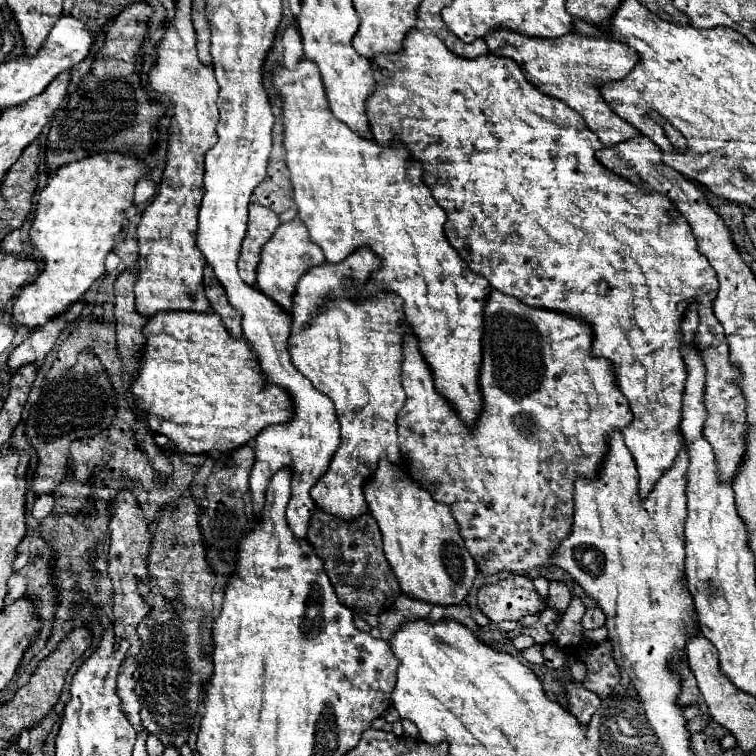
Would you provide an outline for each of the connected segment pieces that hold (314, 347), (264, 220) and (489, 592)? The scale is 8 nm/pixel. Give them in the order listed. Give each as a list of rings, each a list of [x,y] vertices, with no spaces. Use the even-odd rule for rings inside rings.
[[[357,249],[345,261],[333,265],[325,263],[315,269],[309,269],[295,291],[293,297],[293,325],[289,337],[289,353],[293,365],[315,385],[317,391],[325,393],[337,411],[337,419],[341,423],[341,445],[333,455],[333,461],[327,473],[313,485],[311,497],[319,509],[325,513],[337,513],[345,521],[353,517],[361,517],[367,513],[367,501],[363,495],[363,485],[375,475],[379,459],[385,455],[393,465],[401,465],[401,453],[397,445],[397,413],[405,403],[405,391],[401,387],[401,363],[403,363],[403,301],[393,293],[379,293],[379,297],[351,299],[345,293],[345,283],[365,285],[369,275],[379,267],[379,259],[369,249]],[[333,293],[333,299],[327,295]]]
[[[257,203],[249,205],[249,225],[247,225],[247,235],[243,239],[243,245],[241,245],[239,275],[251,287],[255,287],[255,271],[261,259],[261,249],[273,237],[279,225],[281,221],[275,211]]]
[[[513,575],[493,585],[483,585],[477,591],[479,609],[493,621],[519,621],[525,615],[539,613],[541,597],[529,577]]]

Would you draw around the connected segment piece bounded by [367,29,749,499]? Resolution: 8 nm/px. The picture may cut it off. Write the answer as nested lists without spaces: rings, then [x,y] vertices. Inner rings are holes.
[[[413,29],[413,31],[409,31],[409,35],[403,41],[403,51],[389,53],[389,55],[377,55],[375,59],[371,59],[371,67],[373,67],[375,81],[377,81],[377,89],[367,99],[367,115],[369,115],[373,137],[383,147],[389,147],[393,141],[403,143],[405,149],[411,153],[411,159],[421,163],[425,185],[431,189],[431,195],[437,201],[437,205],[441,205],[447,213],[445,235],[447,235],[449,243],[457,249],[461,259],[467,261],[471,271],[483,275],[491,283],[493,289],[497,289],[505,295],[513,295],[529,307],[553,309],[557,313],[565,313],[565,315],[583,319],[585,323],[591,325],[591,329],[593,329],[591,353],[593,353],[593,357],[603,357],[613,363],[617,387],[627,397],[629,409],[635,417],[633,423],[623,429],[623,437],[625,437],[625,445],[631,451],[631,455],[637,463],[637,469],[639,469],[641,499],[645,499],[651,493],[657,479],[667,469],[673,467],[675,457],[679,455],[679,451],[683,449],[683,443],[685,443],[685,439],[679,431],[681,403],[683,403],[683,391],[685,391],[685,379],[687,379],[685,361],[681,357],[681,321],[683,321],[689,305],[697,305],[699,325],[695,331],[695,347],[701,351],[701,359],[705,363],[705,409],[709,413],[705,419],[705,425],[703,425],[703,435],[713,447],[715,461],[717,461],[717,475],[719,475],[721,483],[733,483],[733,473],[737,473],[737,461],[741,461],[741,433],[749,431],[749,425],[745,425],[745,397],[741,397],[741,389],[737,389],[737,377],[741,377],[741,373],[737,373],[737,369],[733,369],[733,363],[729,361],[729,345],[725,341],[725,333],[711,309],[711,303],[719,289],[717,275],[715,275],[713,267],[709,265],[707,257],[697,251],[695,237],[693,237],[685,217],[681,217],[681,213],[677,215],[677,209],[673,207],[673,203],[657,193],[641,193],[641,189],[635,183],[625,181],[623,177],[605,169],[595,159],[595,151],[603,149],[605,145],[599,141],[599,137],[591,129],[587,129],[587,125],[579,117],[579,113],[573,111],[571,107],[567,107],[563,101],[549,97],[549,95],[541,93],[537,87],[533,87],[525,79],[521,67],[517,67],[513,59],[497,57],[491,53],[481,55],[477,59],[463,59],[463,57],[457,57],[455,53],[451,53],[443,45],[443,41],[437,39],[437,35],[433,35],[429,31]],[[601,281],[605,281],[609,285],[609,291],[605,295],[599,293]]]

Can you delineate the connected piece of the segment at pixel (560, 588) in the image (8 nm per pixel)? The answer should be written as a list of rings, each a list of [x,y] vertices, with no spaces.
[[[551,581],[551,585],[549,585],[549,607],[553,611],[557,611],[557,615],[563,615],[567,605],[569,605],[569,601],[571,601],[571,593],[565,587],[565,583]]]

